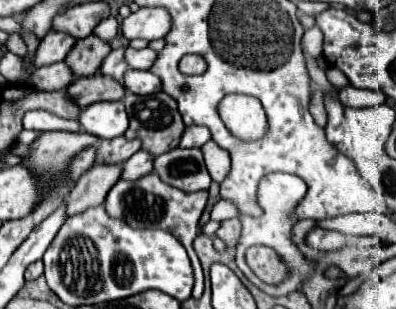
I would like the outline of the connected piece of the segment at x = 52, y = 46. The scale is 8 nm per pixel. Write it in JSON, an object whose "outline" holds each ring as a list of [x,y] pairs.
{"outline":[[[48,32],[38,48],[36,48],[36,56],[34,56],[34,66],[46,66],[46,64],[54,64],[54,62],[62,62],[66,58],[66,52],[74,46],[76,40],[70,40],[70,36],[62,36],[62,32]]]}

